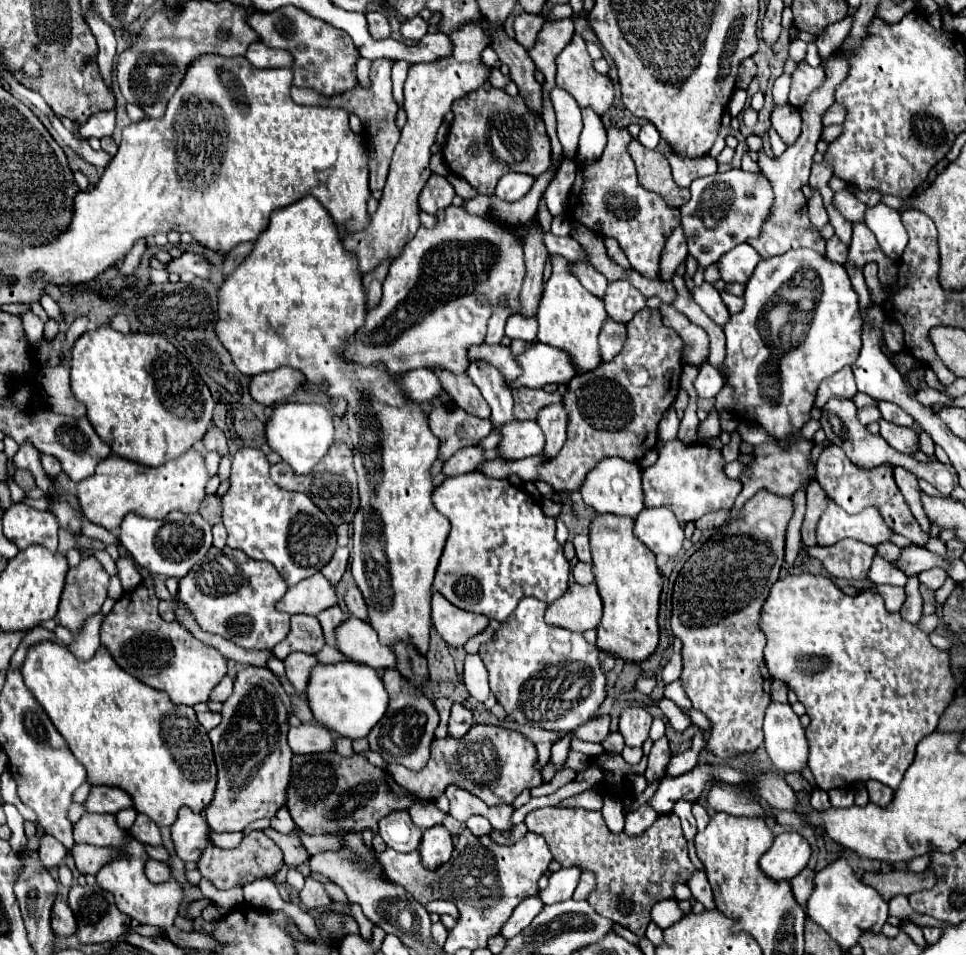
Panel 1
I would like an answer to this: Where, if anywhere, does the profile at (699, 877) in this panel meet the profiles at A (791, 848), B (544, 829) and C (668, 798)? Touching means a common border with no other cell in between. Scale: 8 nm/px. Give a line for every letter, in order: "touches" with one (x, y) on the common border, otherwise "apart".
A: apart
B: touches (690, 875)
C: apart

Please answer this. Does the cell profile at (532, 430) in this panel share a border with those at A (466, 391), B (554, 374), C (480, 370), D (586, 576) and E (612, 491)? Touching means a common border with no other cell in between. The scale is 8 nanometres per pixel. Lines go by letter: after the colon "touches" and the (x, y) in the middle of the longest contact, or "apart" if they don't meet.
A: apart
B: apart
C: touches (501, 432)
D: apart
E: apart

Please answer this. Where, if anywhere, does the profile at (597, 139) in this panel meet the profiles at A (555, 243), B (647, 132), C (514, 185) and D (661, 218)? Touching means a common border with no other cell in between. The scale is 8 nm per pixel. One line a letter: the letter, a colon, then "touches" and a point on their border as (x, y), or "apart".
A: apart
B: apart
C: apart
D: touches (602, 151)

